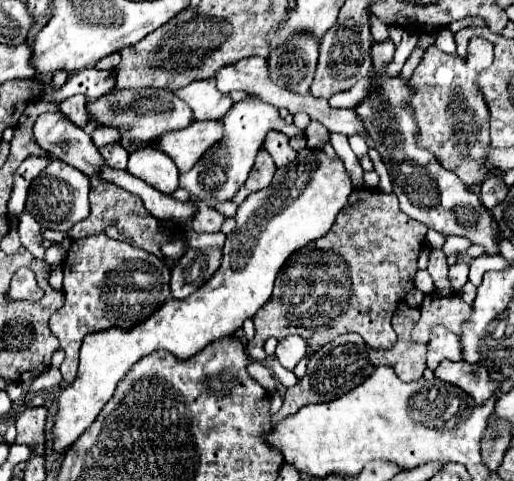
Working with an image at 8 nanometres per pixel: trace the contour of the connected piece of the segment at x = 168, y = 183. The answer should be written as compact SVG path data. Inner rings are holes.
M152 146L132 152L126 170L162 194L172 194L178 188L178 168L172 158Z

